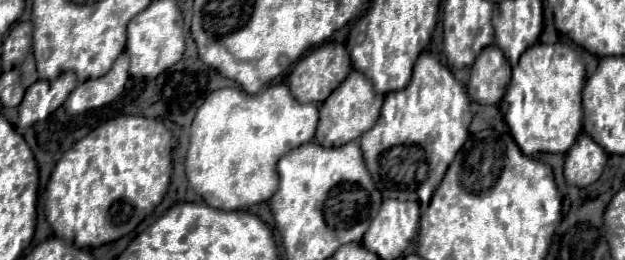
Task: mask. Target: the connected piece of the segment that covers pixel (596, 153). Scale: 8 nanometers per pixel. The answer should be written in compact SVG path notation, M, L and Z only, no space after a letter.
M581 133L565 157L565 179L569 185L587 187L595 183L607 163L607 153L587 133Z

